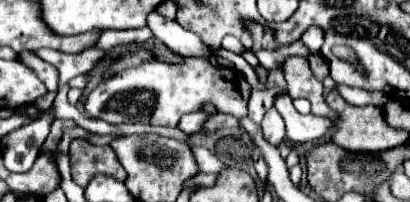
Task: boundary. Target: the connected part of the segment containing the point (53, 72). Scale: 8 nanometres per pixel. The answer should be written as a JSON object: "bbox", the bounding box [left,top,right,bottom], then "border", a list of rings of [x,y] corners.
{"bbox":[18,50,59,94],"border":[[[28,50],[22,51],[19,54],[18,59],[37,74],[37,78],[47,86],[47,92],[51,92],[51,94],[57,92],[57,80],[59,80],[59,74],[57,74],[57,68],[55,68],[55,66],[47,64],[45,60],[42,60]]]}

